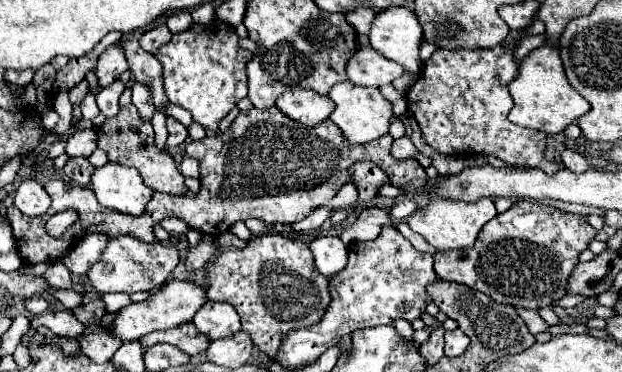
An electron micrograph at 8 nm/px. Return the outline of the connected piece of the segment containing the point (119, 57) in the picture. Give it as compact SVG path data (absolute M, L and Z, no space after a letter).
M123 40L111 44L101 56L99 56L99 64L97 64L97 70L95 74L99 76L99 84L105 88L109 84L115 82L115 76L129 70L129 64L127 64L127 58L125 58L125 52L123 52Z

